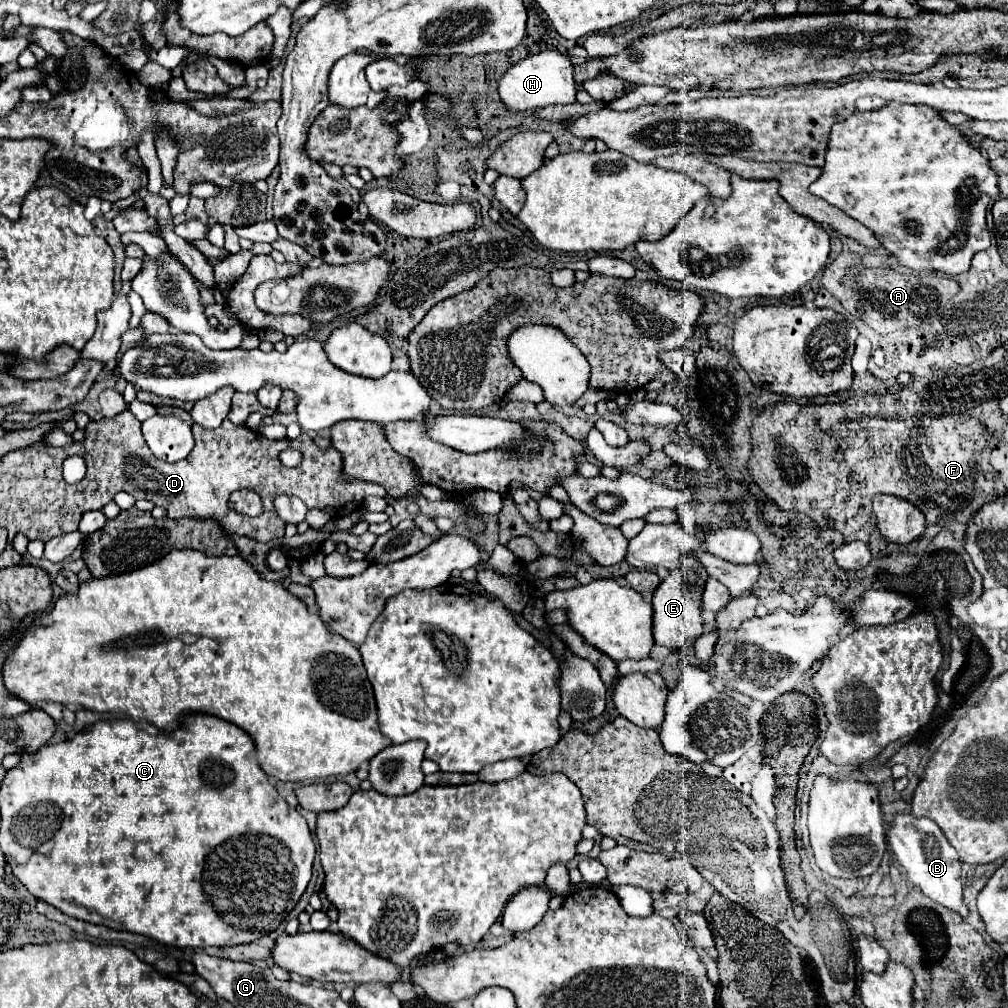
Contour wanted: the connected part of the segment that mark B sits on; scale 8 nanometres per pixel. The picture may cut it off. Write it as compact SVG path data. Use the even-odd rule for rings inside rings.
M899 811L895 813L891 829L887 831L887 843L901 867L907 871L911 883L915 883L933 901L961 913L961 917L967 917L969 911L961 899L961 861L955 847L951 847L947 837L943 837L943 831L939 825L935 825L935 821Z

